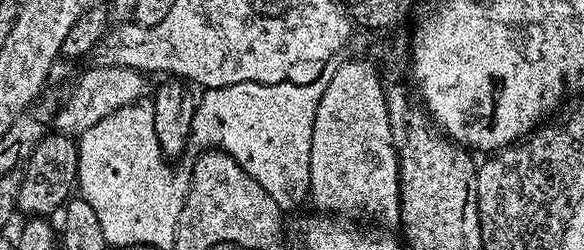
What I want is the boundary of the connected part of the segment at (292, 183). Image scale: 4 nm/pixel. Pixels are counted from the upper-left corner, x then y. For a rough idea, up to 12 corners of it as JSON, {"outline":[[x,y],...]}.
{"outline":[[328,76],[206,89],[192,144],[289,211],[310,196]]}

